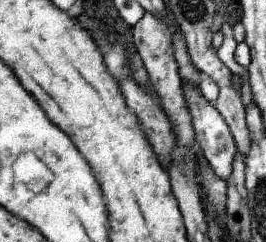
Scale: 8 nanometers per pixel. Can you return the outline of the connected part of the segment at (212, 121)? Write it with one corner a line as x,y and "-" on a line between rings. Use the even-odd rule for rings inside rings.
184,81
183,84
191,115
194,118
198,146
205,149
207,158
216,173
222,179
230,181
239,152
232,128
220,113
216,103
208,101
196,84
186,84

